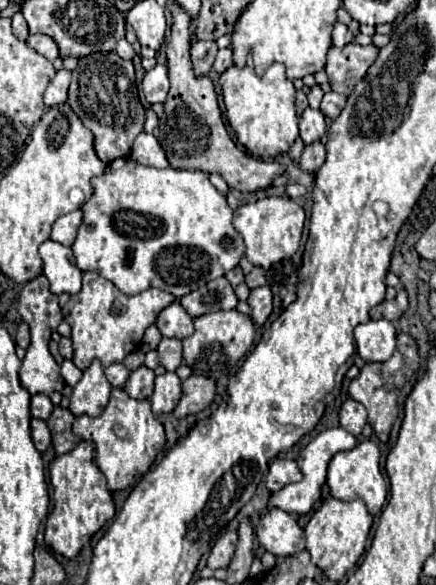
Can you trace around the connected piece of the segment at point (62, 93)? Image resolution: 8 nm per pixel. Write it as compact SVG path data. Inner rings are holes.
M66 69L58 71L56 77L50 81L46 93L44 93L44 105L46 107L54 107L54 105L66 103L68 85L70 85L70 71L66 71Z

